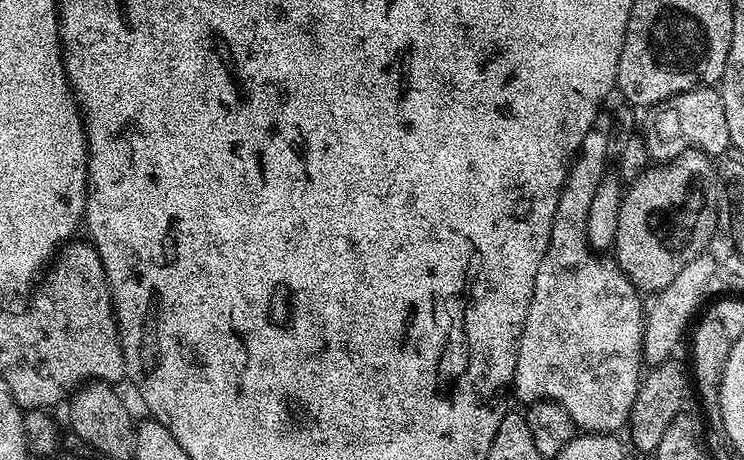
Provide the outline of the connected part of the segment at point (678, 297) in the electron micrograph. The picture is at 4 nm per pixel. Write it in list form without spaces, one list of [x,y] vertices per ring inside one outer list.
[[[696,258],[674,278],[673,282],[653,297],[654,302],[649,305],[645,317],[643,334],[645,365],[653,368],[671,357],[673,353],[671,351],[677,346],[687,326],[689,329],[692,319],[709,299],[714,276],[712,266],[712,261]]]

